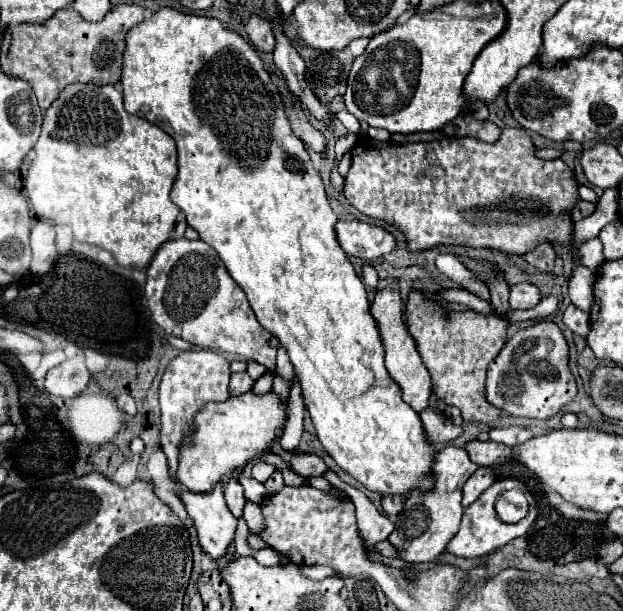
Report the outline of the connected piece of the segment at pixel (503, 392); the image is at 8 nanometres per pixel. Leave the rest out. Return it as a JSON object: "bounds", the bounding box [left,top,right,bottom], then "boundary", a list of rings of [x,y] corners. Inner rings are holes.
{"bounds":[485,321,577,419],"boundary":[[[543,321],[517,331],[487,369],[485,399],[507,415],[549,419],[557,415],[575,393],[577,385],[569,371],[569,347],[555,323]]]}

